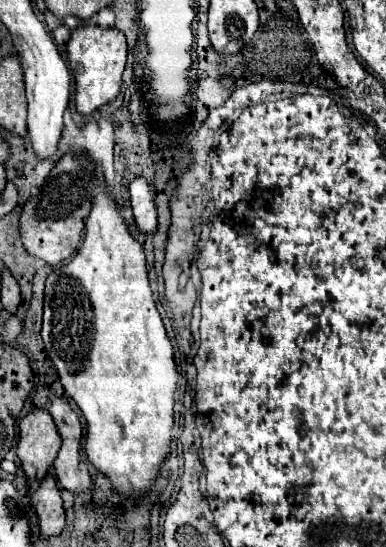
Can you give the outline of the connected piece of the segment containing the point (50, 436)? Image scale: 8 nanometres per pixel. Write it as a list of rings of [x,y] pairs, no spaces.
[[[32,409],[18,423],[18,457],[28,481],[42,479],[52,467],[60,449],[60,433],[46,409]]]

